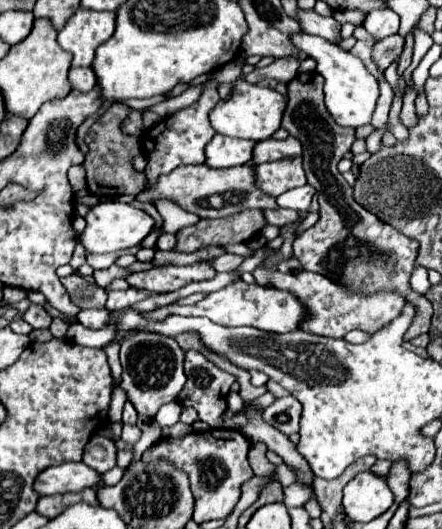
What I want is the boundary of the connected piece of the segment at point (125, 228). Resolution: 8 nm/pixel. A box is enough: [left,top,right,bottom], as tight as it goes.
[78,202,154,254]

